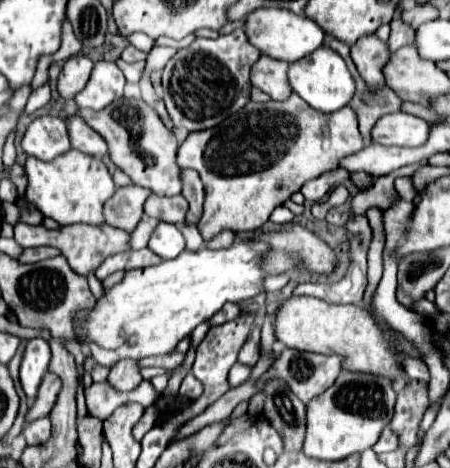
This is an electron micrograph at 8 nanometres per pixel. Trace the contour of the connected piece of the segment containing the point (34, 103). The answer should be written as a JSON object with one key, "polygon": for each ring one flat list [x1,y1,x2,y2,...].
{"polygon":[[46,81,42,87,38,87,38,89,30,95,24,111,26,111,26,113,34,113,36,109,44,107,48,101,50,101,50,85,48,85,48,81]]}

